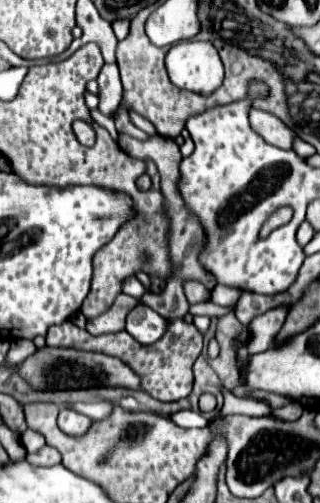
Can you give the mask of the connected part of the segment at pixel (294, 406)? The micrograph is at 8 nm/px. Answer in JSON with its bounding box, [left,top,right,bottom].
[272,401,302,421]

